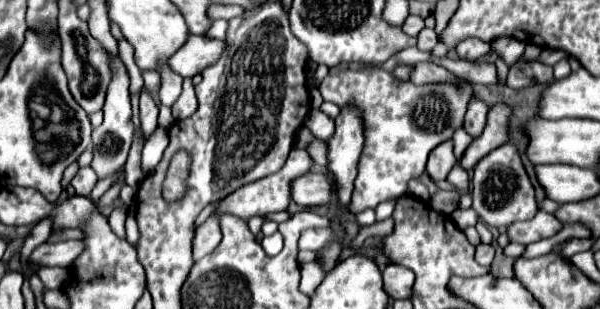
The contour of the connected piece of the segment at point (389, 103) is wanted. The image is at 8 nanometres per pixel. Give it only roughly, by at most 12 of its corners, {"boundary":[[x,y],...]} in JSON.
{"boundary":[[327,74],[365,110],[351,214],[405,194],[463,124],[471,84]]}

